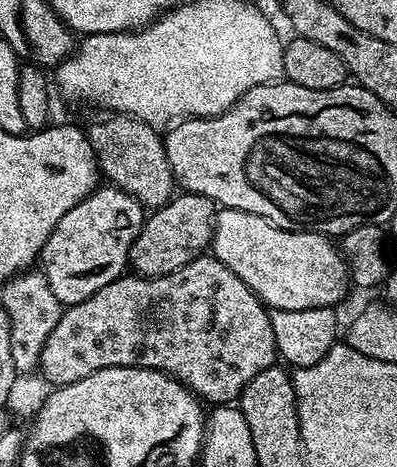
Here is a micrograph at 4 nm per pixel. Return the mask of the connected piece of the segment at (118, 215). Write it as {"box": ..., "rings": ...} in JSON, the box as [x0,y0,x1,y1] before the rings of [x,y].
{"box":[38,184,145,307],"rings":[[[104,184],[87,194],[78,204],[74,204],[74,208],[70,208],[70,212],[66,212],[66,216],[58,220],[54,232],[50,232],[42,248],[38,262],[50,284],[50,292],[58,296],[61,307],[78,305],[125,273],[128,253],[138,232],[144,227],[145,217],[145,207],[140,205],[137,198],[130,196],[125,190],[119,190],[117,186]]]}

